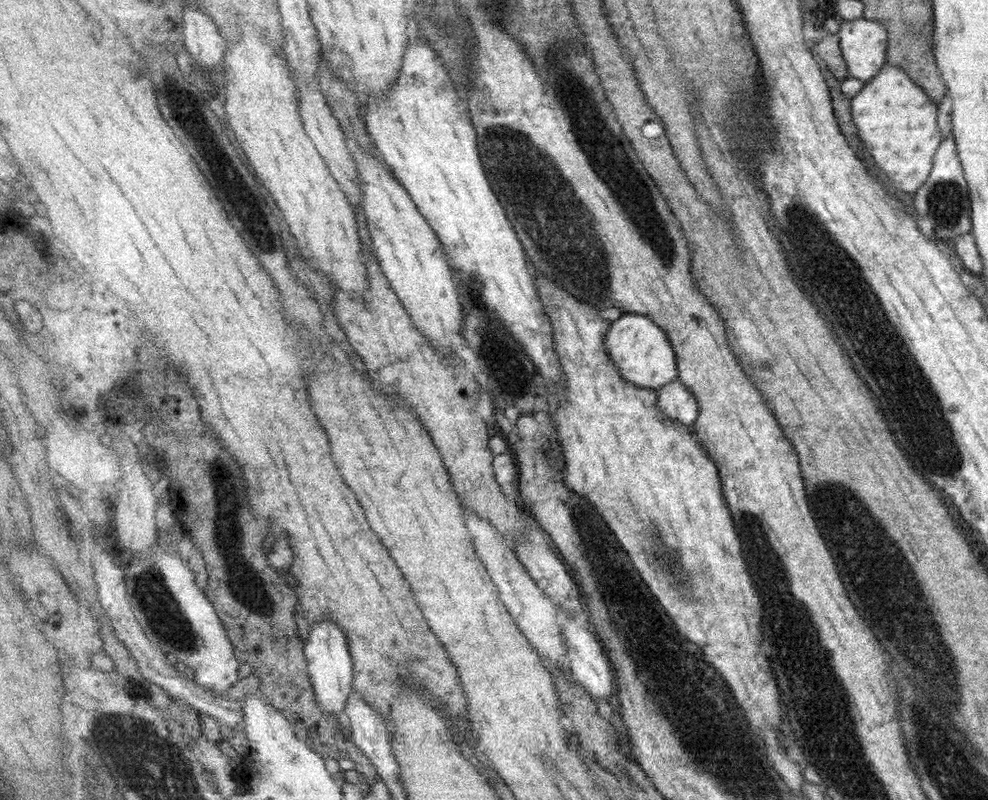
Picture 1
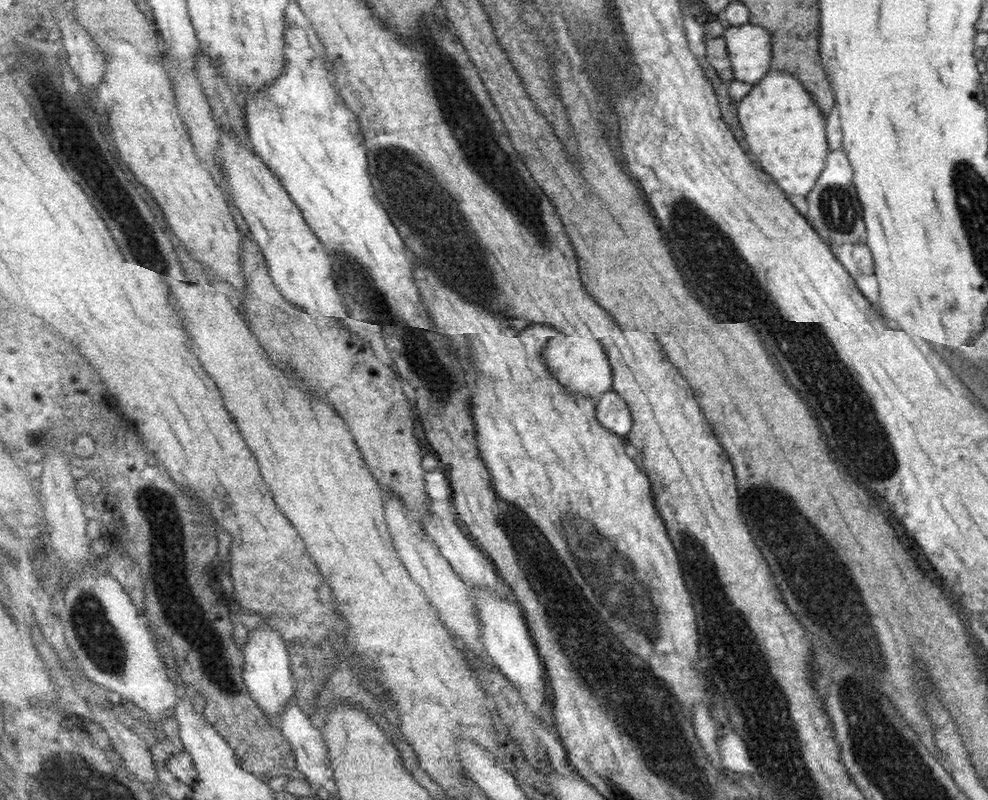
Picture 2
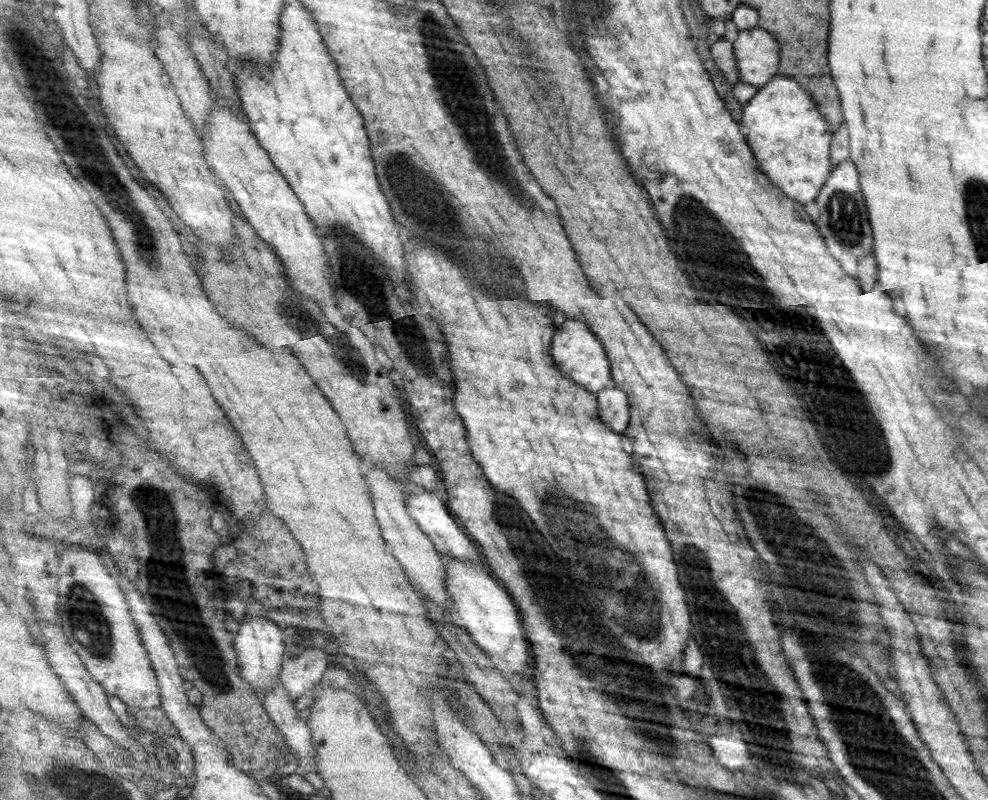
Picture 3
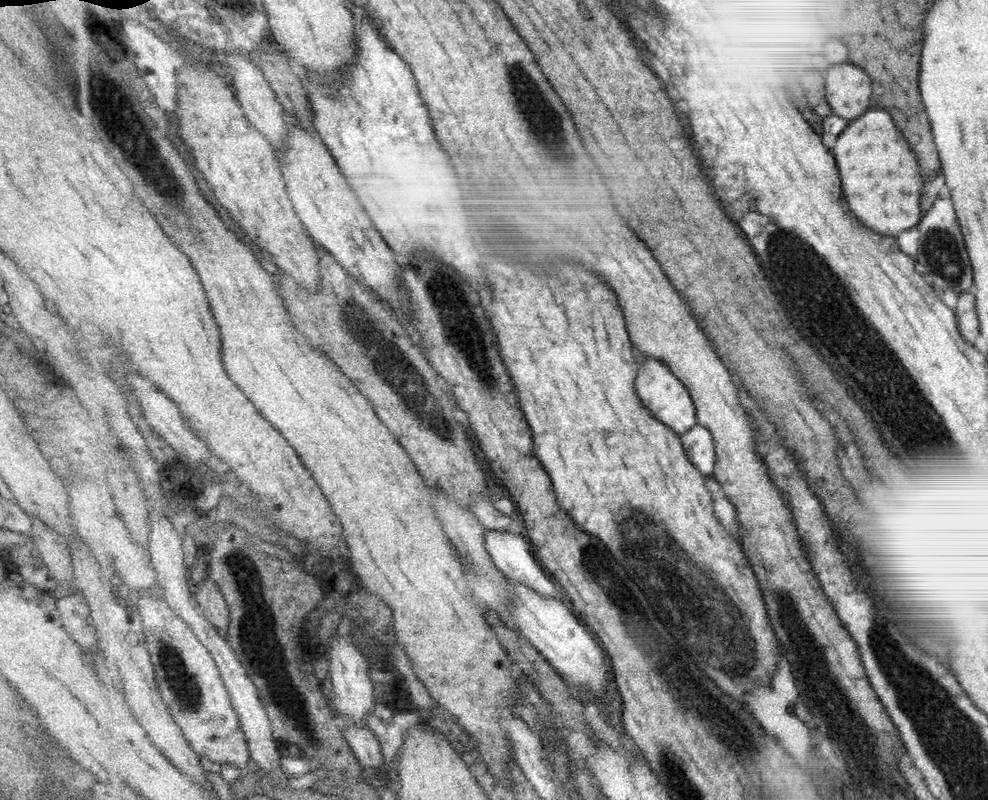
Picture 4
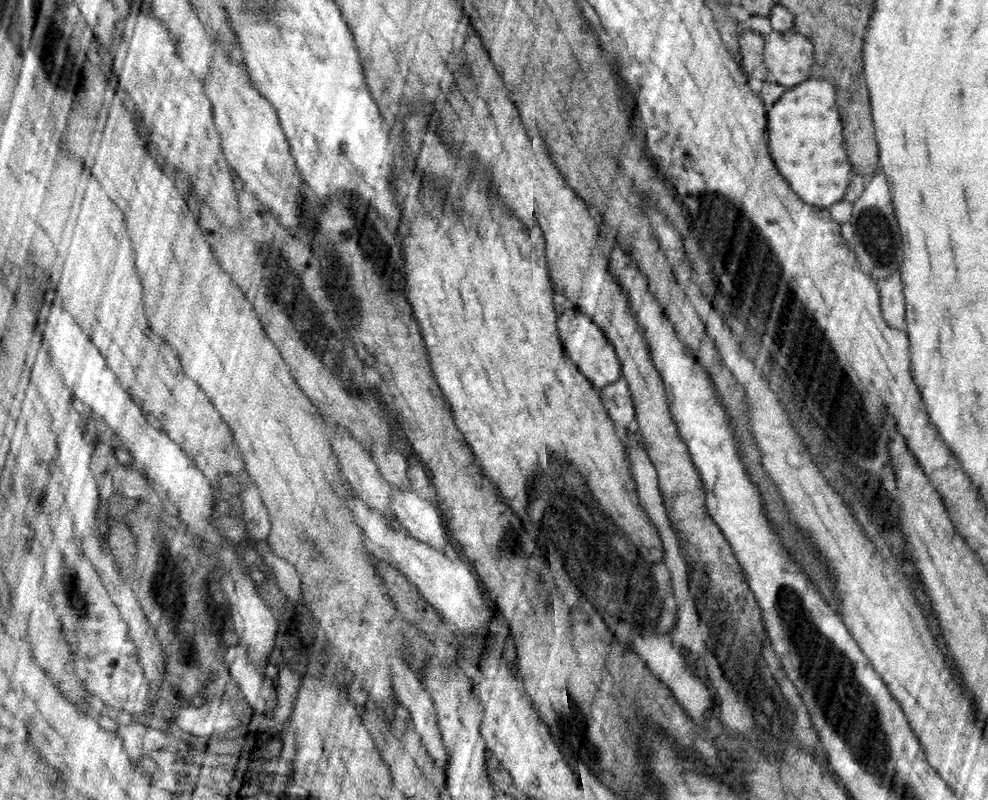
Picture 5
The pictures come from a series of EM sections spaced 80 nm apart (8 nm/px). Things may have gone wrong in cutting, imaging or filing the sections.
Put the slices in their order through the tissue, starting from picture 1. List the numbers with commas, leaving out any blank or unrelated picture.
1, 2, 3, 4, 5

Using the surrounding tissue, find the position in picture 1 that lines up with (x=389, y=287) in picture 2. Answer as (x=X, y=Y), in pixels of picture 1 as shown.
(x=495, y=269)

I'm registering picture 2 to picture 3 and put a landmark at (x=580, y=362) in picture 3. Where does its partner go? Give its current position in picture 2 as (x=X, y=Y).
(x=585, y=364)

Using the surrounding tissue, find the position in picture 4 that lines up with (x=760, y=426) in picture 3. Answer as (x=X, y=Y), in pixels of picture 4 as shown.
(x=844, y=461)

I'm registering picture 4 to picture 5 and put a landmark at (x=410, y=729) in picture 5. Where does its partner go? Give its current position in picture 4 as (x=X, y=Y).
(x=508, y=758)

